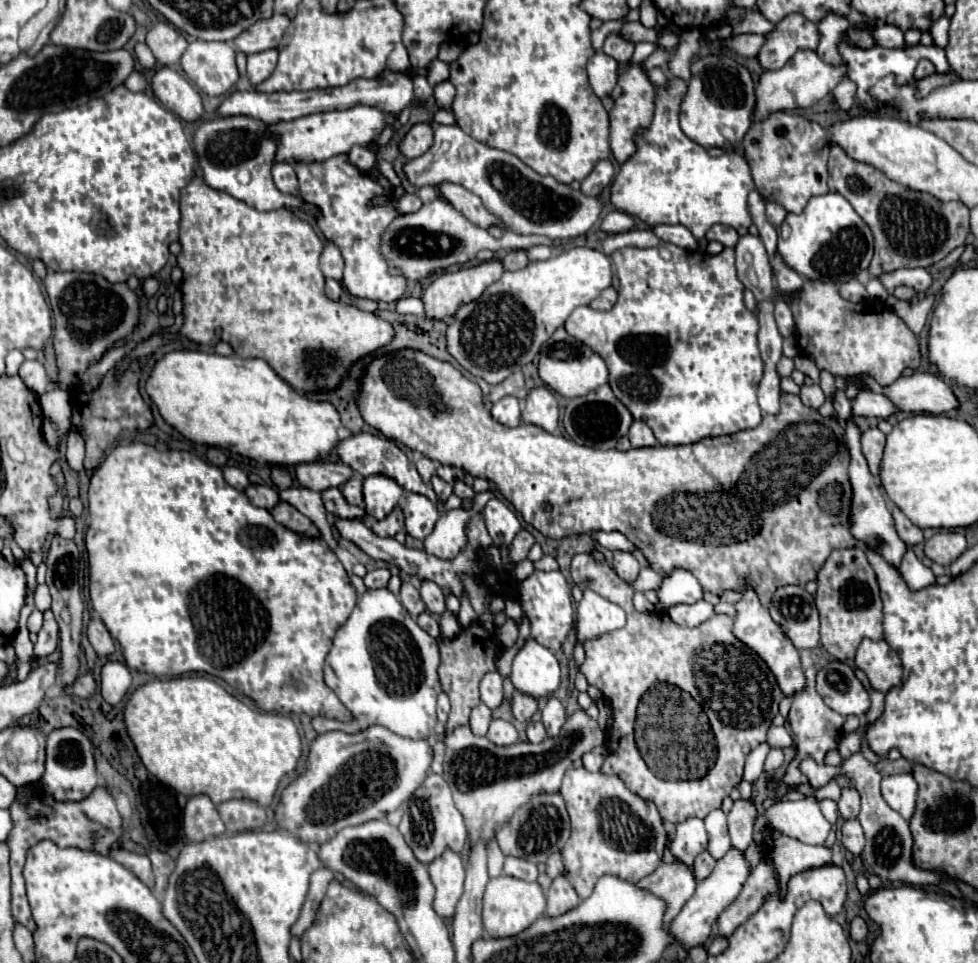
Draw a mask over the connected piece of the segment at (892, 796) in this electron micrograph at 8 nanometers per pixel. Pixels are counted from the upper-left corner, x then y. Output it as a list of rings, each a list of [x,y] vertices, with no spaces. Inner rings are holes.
[[[912,773],[890,775],[890,777],[882,779],[882,797],[884,797],[884,801],[894,811],[898,811],[906,821],[914,813],[916,791],[918,791],[918,785],[916,785]]]

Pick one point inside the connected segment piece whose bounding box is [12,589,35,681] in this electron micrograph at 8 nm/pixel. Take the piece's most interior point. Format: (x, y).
(23, 646)

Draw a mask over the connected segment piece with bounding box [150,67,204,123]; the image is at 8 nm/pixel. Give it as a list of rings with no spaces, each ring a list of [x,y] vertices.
[[[158,67],[152,83],[150,83],[154,95],[158,97],[158,101],[174,111],[178,117],[182,117],[184,121],[196,121],[202,117],[204,107],[202,107],[202,99],[198,95],[198,91],[174,69],[170,67]]]

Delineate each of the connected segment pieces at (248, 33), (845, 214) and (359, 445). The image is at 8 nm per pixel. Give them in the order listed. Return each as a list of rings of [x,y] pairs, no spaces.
[[[274,15],[270,19],[256,21],[250,29],[246,29],[244,33],[240,33],[234,39],[236,51],[250,55],[250,53],[274,49],[274,47],[278,47],[288,25],[290,25],[290,19],[286,15]]]
[[[840,193],[812,197],[802,213],[788,213],[784,223],[790,225],[790,237],[778,237],[778,253],[784,263],[798,275],[840,285],[848,279],[854,279],[860,271],[868,269],[874,251],[870,227]]]
[[[360,433],[360,435],[354,435],[350,439],[344,439],[340,441],[338,445],[338,455],[342,459],[342,463],[350,465],[354,471],[358,471],[360,475],[368,477],[368,475],[388,475],[392,479],[398,481],[398,485],[402,485],[406,491],[414,491],[414,493],[420,493],[420,495],[426,495],[430,501],[434,501],[440,509],[442,509],[442,503],[438,501],[436,493],[420,479],[418,471],[414,469],[414,465],[406,459],[406,455],[398,449],[396,443],[388,441],[386,437],[380,437],[380,435],[370,435],[370,433]]]

